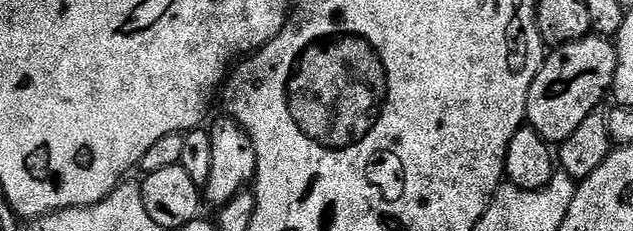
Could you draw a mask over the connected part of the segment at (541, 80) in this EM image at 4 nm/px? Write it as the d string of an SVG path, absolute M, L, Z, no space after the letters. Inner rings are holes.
M593 33L553 48L528 89L526 123L547 143L561 145L589 114L603 106L602 98L613 88L617 64L617 46L609 38Z

